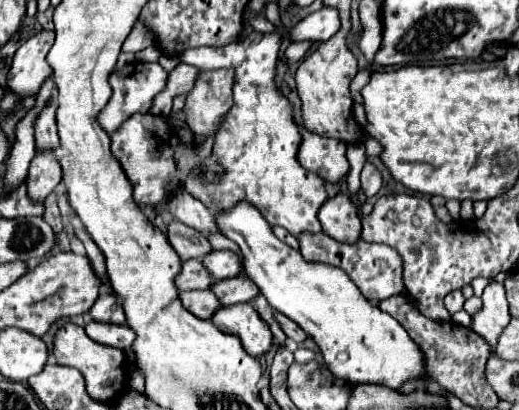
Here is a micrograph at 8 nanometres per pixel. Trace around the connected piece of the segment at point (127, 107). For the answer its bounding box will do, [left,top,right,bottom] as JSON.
[97,62,167,134]

